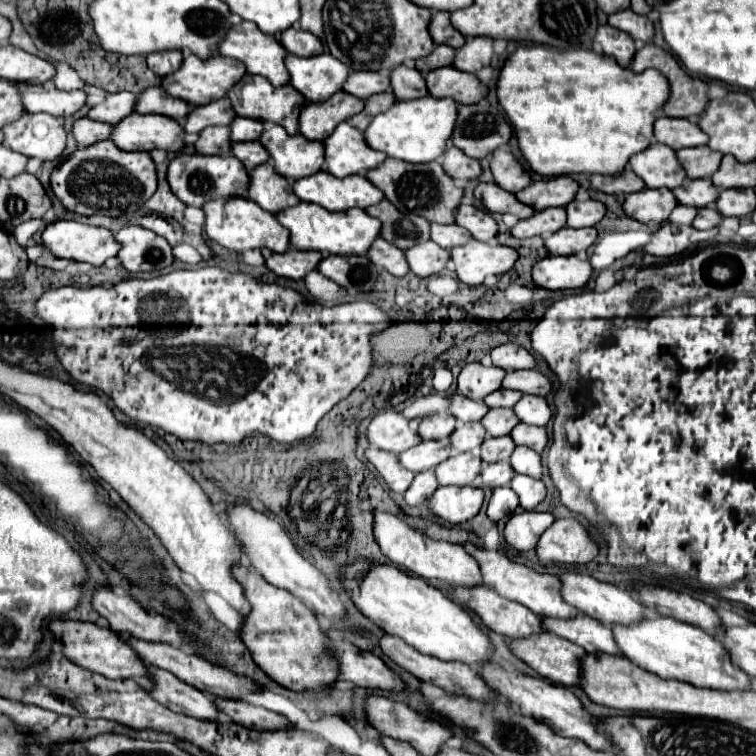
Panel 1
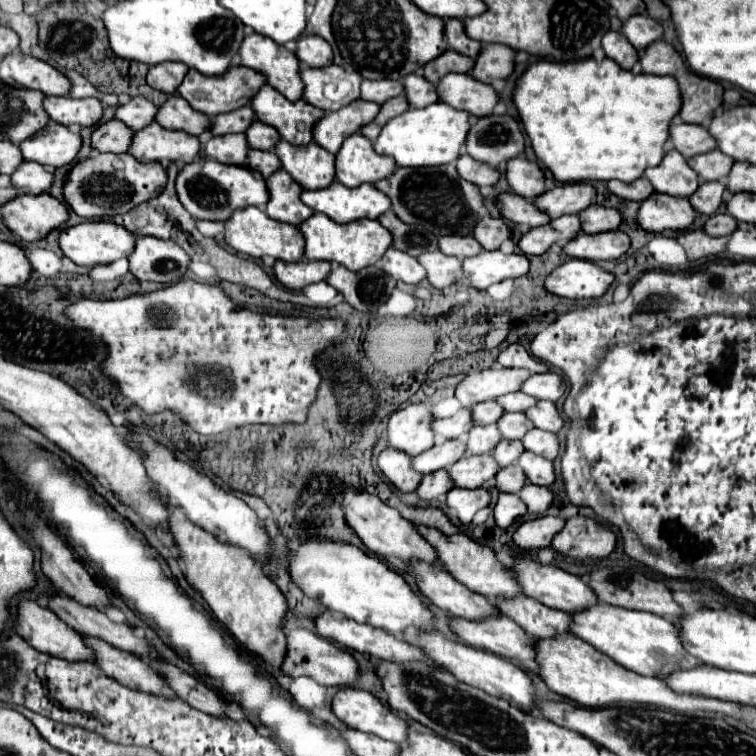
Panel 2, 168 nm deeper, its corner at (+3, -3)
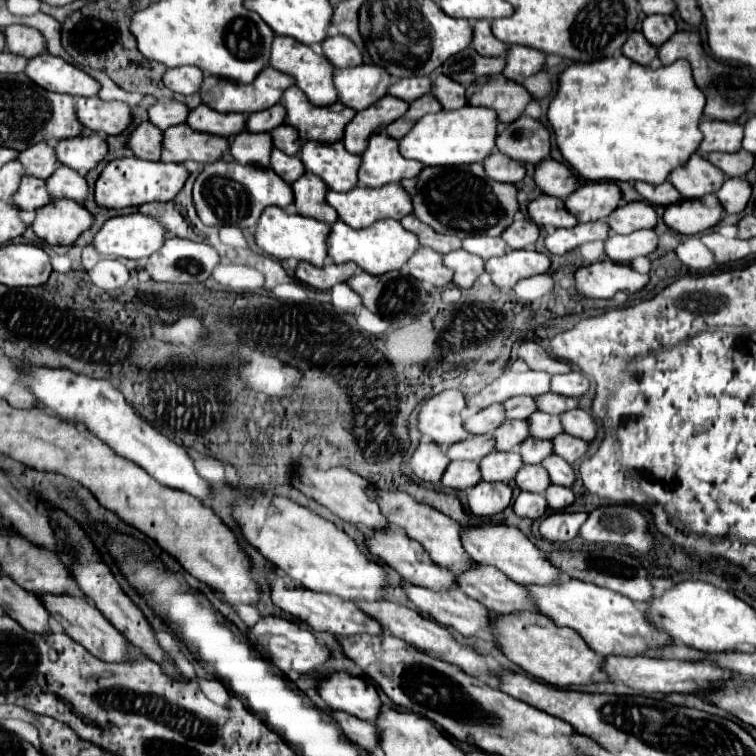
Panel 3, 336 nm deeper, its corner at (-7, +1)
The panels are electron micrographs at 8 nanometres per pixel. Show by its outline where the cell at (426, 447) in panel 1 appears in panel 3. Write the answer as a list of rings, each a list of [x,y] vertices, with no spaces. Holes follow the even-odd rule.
[[[494,432],[491,434],[470,434],[466,440],[460,440],[448,448],[444,454],[450,460],[482,460],[494,448]]]

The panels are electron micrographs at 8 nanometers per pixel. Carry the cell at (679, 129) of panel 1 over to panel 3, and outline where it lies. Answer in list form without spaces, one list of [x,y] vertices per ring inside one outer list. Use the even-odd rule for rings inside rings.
[[[702,120],[700,122],[700,132],[704,134],[700,142],[700,152],[736,152],[740,150],[740,140],[742,140],[742,128],[740,124],[732,122],[712,122],[712,120]]]

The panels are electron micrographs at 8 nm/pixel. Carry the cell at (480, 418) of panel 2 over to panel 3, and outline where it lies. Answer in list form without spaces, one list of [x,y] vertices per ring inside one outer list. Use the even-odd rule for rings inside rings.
[[[514,396],[514,398],[508,398],[508,400],[502,402],[502,406],[506,410],[506,418],[508,420],[514,420],[514,418],[526,420],[536,410],[536,406],[532,404],[532,398],[530,396]]]

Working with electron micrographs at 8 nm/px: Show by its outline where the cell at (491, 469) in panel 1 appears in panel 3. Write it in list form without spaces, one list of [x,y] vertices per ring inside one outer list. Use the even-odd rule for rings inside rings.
[[[522,464],[522,468],[514,476],[514,482],[520,490],[538,492],[538,494],[542,494],[544,488],[548,488],[550,484],[548,472],[544,472],[540,464]]]

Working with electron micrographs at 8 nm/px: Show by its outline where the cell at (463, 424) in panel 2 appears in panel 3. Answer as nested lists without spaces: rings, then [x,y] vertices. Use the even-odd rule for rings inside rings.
[[[492,404],[480,412],[476,412],[474,416],[464,420],[464,428],[470,434],[490,434],[494,432],[504,420],[504,408],[502,404]]]

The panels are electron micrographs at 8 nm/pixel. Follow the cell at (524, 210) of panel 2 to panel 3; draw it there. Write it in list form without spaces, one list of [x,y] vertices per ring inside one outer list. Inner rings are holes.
[[[548,194],[532,200],[528,204],[528,214],[538,226],[546,228],[572,228],[578,224],[578,220],[564,208],[564,202]]]

